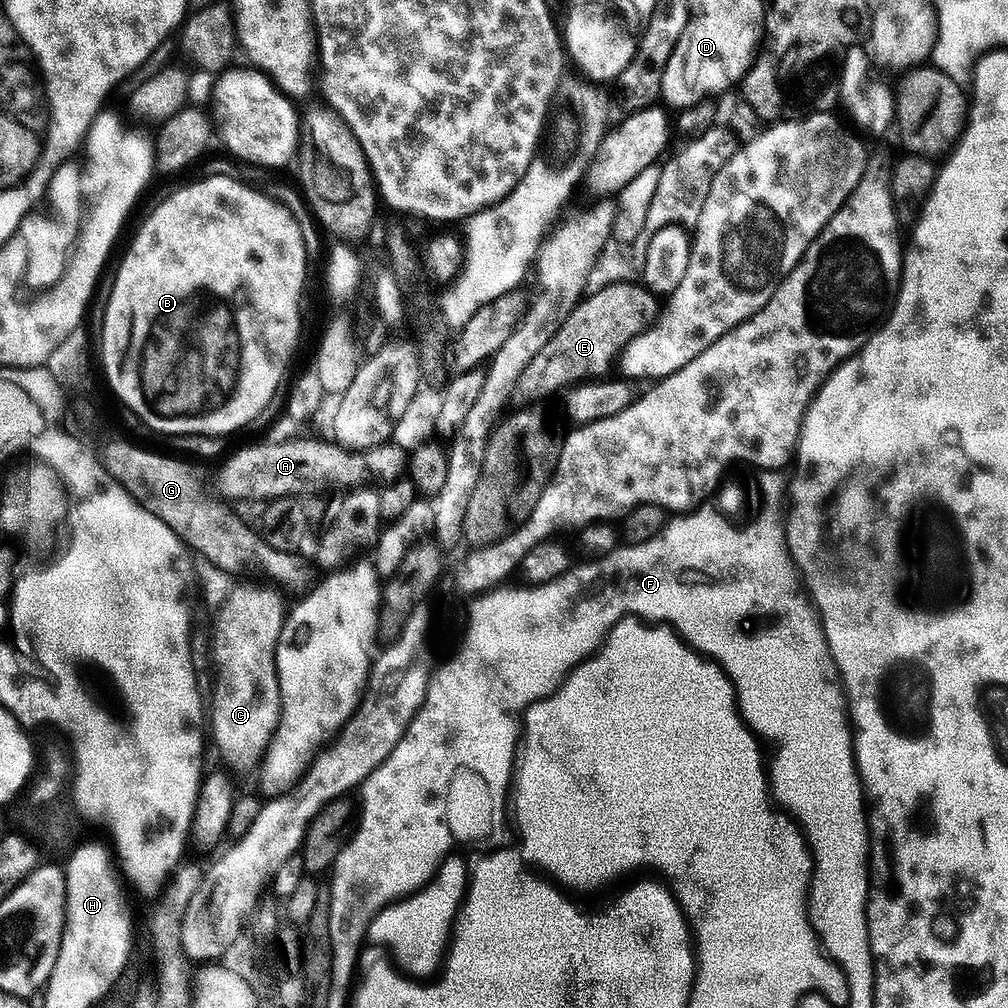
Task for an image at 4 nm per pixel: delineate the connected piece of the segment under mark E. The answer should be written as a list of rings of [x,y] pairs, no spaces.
[[[635,281],[611,283],[596,293],[585,295],[559,323],[548,342],[526,364],[514,386],[511,403],[523,406],[532,401],[544,402],[551,392],[566,384],[570,386],[585,378],[603,377],[625,345],[651,324],[659,312],[657,295]]]

